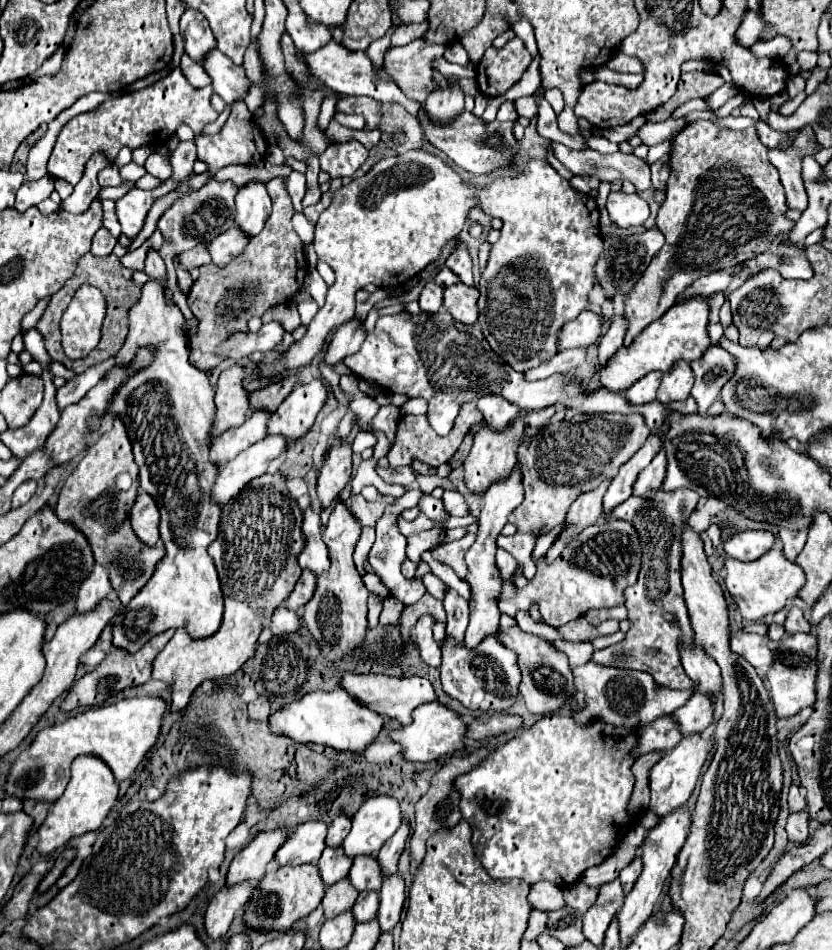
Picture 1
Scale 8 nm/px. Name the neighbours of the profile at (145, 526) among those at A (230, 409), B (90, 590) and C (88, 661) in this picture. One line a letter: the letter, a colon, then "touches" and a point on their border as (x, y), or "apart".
A: apart
B: apart
C: apart

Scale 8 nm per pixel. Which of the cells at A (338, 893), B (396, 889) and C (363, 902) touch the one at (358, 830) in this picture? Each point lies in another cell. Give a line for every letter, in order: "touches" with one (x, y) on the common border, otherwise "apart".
A: apart
B: apart
C: apart

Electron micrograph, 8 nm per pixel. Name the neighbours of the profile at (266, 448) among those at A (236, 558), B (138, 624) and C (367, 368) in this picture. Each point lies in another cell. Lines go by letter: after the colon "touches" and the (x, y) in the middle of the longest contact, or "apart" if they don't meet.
A: touches (243, 489)
B: touches (210, 490)
C: apart

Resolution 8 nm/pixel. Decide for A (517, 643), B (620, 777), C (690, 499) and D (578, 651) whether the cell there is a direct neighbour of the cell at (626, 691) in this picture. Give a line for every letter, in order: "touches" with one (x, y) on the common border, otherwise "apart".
A: touches (573, 681)
B: touches (605, 722)
C: touches (643, 672)
D: touches (580, 664)

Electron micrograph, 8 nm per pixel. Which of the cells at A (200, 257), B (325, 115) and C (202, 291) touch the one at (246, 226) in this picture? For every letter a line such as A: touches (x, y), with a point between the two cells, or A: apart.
A: apart
B: apart
C: touches (269, 211)

